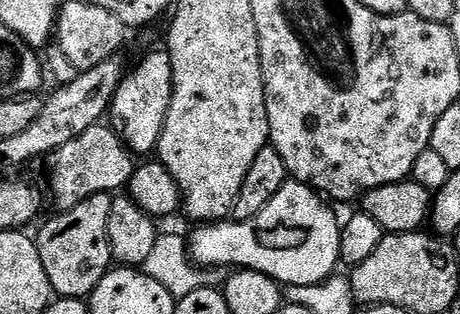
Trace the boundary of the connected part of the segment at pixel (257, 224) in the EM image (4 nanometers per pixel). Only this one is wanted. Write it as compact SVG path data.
M291 179L248 221L228 219L203 223L189 237L189 256L200 267L235 265L236 270L252 269L269 275L280 286L321 283L340 268L340 218L331 214L332 206L309 186Z

